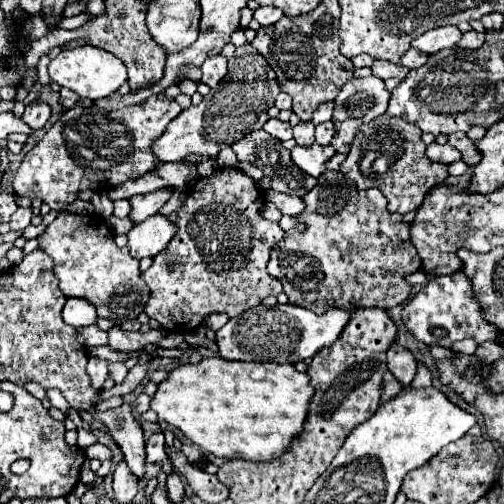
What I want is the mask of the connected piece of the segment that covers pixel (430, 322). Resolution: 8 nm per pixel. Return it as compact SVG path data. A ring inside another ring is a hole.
M458 271L452 275L434 277L428 281L426 287L422 287L402 309L402 321L406 323L408 331L426 345L442 345L450 347L454 341L460 341L464 337L474 337L478 343L494 341L498 337L498 329L490 325L482 317L482 309L478 309L478 301L472 295L472 287L468 277ZM444 329L446 335L442 339L436 339L434 331Z

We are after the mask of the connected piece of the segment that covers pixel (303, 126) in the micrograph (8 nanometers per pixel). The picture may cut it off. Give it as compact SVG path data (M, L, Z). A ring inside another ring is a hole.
M308 121L308 123L298 123L294 127L294 139L298 145L312 145L314 143L314 123Z

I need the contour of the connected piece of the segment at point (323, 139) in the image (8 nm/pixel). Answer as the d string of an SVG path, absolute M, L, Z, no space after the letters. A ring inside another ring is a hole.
M326 121L326 123L320 123L316 127L316 143L318 145L328 145L334 137L334 123L332 121Z

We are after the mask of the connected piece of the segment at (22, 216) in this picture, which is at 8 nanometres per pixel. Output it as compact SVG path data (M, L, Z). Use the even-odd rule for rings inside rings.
M16 209L16 213L12 215L10 219L10 229L26 229L30 225L30 219L32 219L32 209Z

